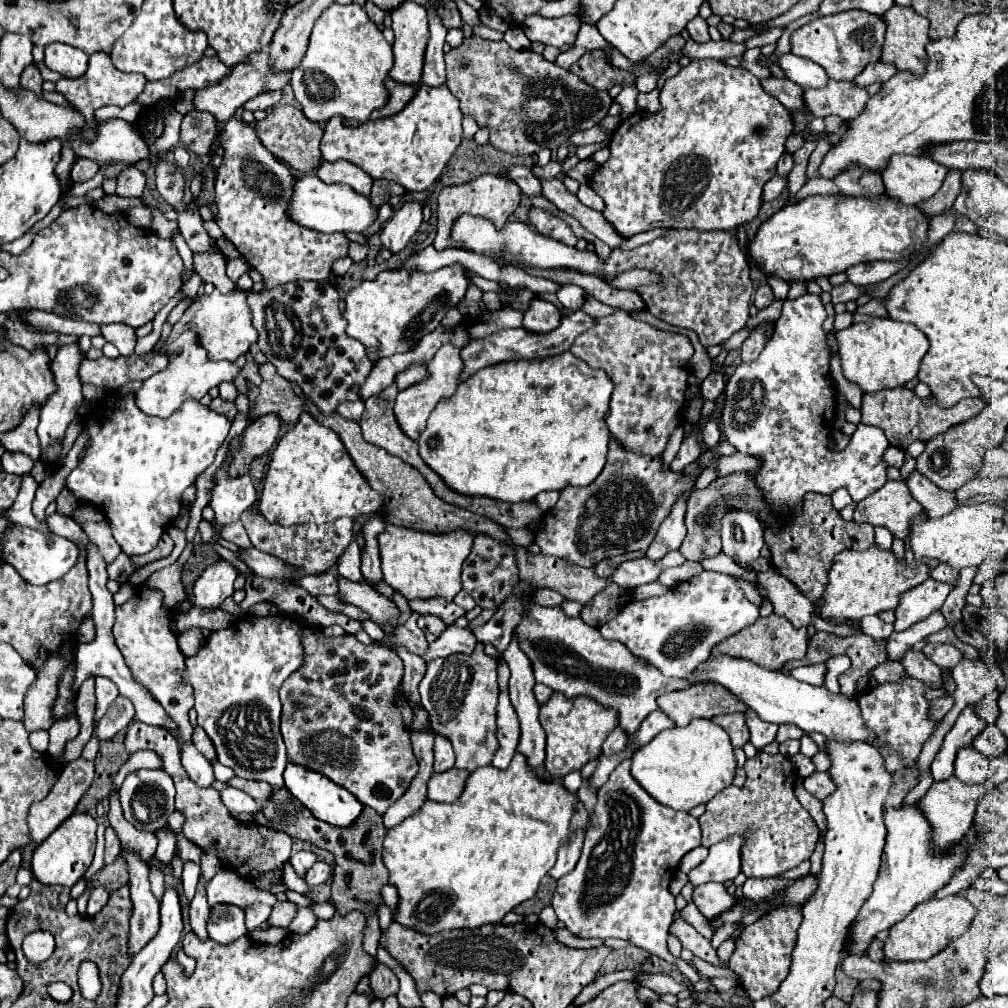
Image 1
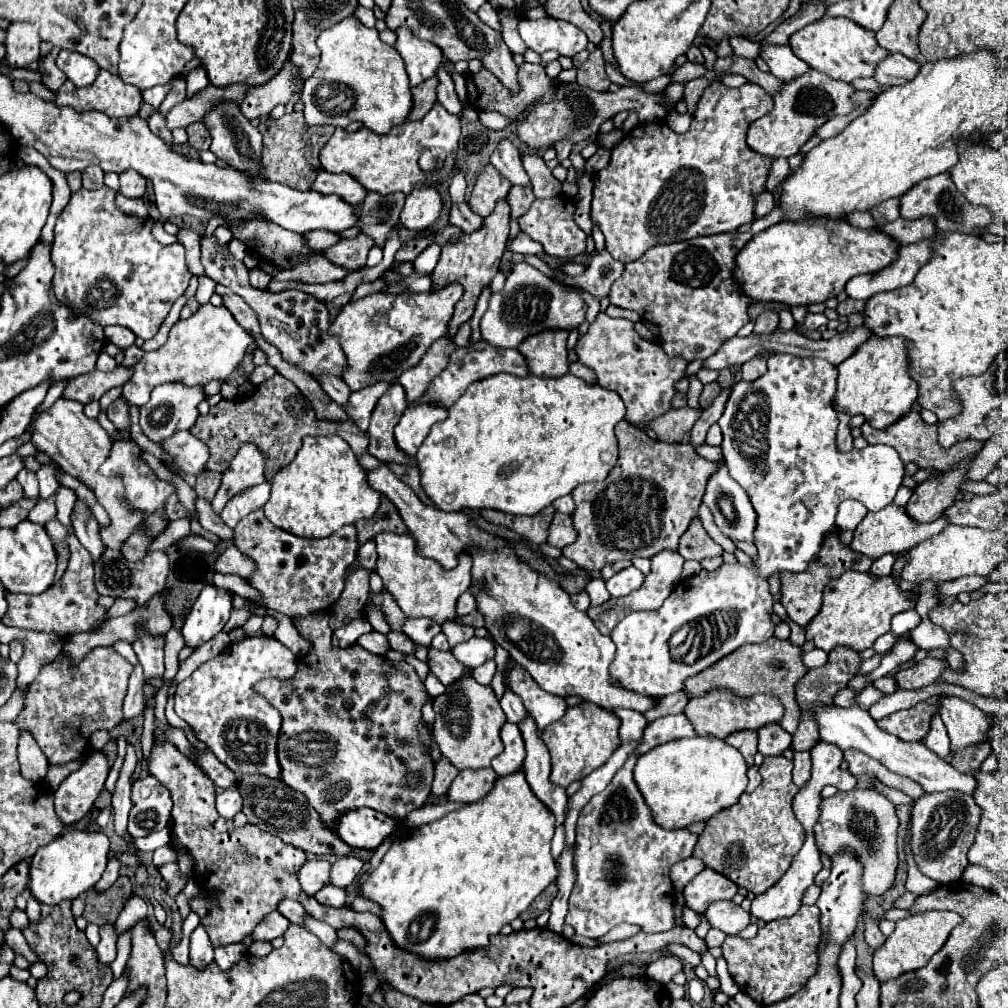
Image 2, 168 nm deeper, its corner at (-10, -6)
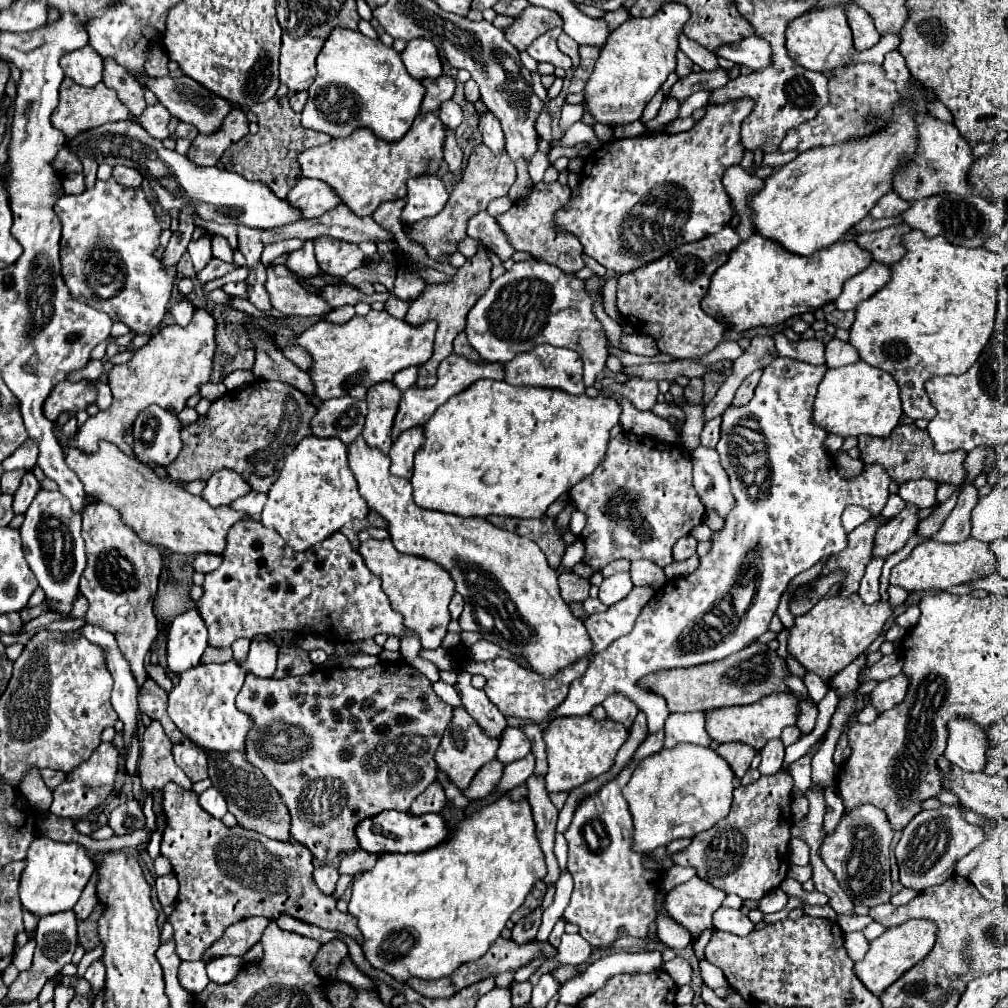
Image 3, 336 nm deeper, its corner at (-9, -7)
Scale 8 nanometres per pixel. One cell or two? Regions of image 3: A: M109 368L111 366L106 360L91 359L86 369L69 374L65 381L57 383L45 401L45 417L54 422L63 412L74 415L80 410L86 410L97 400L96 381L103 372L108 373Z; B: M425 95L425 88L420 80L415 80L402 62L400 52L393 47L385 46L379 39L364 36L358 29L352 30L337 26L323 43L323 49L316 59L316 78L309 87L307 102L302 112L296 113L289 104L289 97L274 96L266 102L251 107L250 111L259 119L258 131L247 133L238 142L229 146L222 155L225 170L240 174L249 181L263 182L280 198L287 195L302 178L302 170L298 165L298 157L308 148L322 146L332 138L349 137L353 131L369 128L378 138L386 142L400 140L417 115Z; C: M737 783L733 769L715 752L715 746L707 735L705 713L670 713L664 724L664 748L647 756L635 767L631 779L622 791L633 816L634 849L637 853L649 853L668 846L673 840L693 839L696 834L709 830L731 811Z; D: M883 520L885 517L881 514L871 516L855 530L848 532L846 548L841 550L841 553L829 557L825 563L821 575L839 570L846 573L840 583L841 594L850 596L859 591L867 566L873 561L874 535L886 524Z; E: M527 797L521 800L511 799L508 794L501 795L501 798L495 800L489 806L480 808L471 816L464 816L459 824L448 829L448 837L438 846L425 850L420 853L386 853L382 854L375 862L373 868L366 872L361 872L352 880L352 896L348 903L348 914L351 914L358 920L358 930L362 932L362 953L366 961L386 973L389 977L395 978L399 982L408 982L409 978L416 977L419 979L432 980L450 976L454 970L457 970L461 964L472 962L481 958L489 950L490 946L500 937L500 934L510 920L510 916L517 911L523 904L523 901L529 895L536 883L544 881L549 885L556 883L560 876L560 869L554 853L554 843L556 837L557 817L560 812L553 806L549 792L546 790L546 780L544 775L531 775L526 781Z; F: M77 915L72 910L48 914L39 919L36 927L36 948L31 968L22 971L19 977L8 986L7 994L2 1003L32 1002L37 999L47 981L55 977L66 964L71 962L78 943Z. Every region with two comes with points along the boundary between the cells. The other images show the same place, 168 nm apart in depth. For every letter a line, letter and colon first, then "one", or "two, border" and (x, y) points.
A: two, border (66, 379), (76, 381), (86, 378), (95, 381)
B: two, border (300, 113), (299, 121), (304, 127), (317, 129), (328, 133), (332, 137)
C: two, border (713, 746), (682, 741), (671, 747), (664, 748)
D: one
E: two, border (526, 797), (531, 810), (535, 835), (544, 856), (544, 880)
F: one

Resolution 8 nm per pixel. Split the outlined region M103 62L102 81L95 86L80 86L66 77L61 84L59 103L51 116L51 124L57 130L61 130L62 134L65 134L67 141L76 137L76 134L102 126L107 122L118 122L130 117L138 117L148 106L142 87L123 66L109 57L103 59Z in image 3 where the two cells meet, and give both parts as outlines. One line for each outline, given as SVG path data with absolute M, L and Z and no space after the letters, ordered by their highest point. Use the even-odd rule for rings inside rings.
M106 57L103 59L103 62L102 82L109 89L115 90L119 100L127 106L131 117L138 117L138 115L145 111L146 106L148 106L142 87L113 58Z
M64 78L60 87L59 103L51 116L51 124L57 130L65 134L67 141L76 137L76 134L83 133L85 130L94 129L107 122L118 122L127 120L131 113L127 106L119 100L115 90L109 89L104 82L99 82L95 86L80 86L70 78Z

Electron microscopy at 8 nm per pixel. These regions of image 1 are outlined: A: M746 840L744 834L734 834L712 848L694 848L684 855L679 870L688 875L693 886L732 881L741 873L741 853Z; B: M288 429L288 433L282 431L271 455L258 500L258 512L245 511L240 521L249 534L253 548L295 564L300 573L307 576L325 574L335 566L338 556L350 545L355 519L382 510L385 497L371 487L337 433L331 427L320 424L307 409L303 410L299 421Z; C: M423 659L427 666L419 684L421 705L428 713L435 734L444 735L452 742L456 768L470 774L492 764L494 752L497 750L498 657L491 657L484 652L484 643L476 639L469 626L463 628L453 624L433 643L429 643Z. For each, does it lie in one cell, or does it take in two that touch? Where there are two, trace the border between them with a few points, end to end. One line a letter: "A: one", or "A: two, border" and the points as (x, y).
A: two, border (709, 848), (707, 855), (686, 873)
B: two, border (258, 512), (270, 522), (283, 525), (309, 521), (319, 524), (339, 516), (354, 520)
C: two, border (477, 640), (472, 650), (468, 653), (456, 652), (445, 657), (435, 658), (427, 663)

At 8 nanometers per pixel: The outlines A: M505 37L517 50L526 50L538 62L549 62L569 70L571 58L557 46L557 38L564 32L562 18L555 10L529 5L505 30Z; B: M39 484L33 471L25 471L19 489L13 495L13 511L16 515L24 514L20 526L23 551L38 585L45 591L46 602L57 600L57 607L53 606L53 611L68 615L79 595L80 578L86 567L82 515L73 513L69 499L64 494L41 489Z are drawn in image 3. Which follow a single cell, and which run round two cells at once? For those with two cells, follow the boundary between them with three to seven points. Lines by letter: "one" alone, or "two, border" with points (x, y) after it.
A: two, border (561, 27), (548, 29), (539, 35), (526, 49)
B: two, border (40, 488), (30, 501), (24, 513)

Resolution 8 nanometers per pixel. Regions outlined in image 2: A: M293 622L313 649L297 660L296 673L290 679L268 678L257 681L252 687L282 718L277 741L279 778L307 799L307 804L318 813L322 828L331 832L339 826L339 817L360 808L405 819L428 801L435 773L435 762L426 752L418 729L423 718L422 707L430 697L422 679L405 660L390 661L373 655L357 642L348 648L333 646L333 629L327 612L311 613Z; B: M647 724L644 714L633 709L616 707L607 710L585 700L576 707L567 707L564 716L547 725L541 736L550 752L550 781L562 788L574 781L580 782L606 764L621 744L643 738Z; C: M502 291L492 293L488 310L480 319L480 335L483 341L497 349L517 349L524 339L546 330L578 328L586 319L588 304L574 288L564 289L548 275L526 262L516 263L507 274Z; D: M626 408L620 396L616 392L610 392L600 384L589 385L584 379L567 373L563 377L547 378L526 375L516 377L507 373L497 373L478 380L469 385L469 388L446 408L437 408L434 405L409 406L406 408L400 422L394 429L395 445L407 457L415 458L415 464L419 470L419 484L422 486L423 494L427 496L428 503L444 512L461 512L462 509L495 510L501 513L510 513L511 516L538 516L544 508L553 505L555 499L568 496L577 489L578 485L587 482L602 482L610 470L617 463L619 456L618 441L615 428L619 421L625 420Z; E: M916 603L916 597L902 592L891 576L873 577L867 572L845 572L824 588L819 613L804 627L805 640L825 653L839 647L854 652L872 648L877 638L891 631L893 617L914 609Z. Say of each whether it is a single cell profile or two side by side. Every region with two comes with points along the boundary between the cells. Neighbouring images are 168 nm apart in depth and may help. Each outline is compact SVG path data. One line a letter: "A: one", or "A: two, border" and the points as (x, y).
A: one
B: two, border (611, 709), (620, 722), (618, 735), (621, 743)
C: one
D: two, border (447, 410), (444, 418), (429, 430), (417, 448), (415, 457)
E: one

